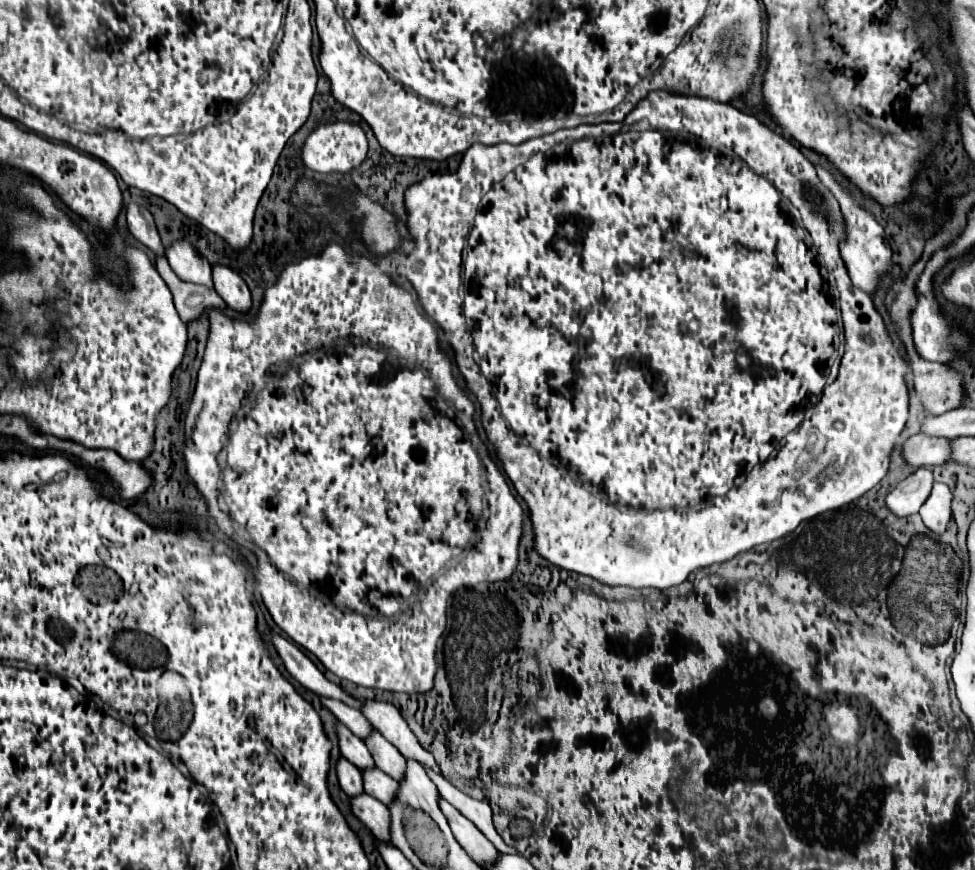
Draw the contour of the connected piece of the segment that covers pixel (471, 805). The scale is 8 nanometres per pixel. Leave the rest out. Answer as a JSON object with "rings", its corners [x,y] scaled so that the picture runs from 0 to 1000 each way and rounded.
{"rings":[[[435,879],[435,884],[437,884],[439,893],[445,898],[445,902],[449,905],[451,914],[453,914],[455,918],[459,918],[459,923],[464,923],[470,932],[474,932],[484,946],[488,946],[488,951],[505,967],[505,971],[507,971],[513,980],[531,980],[529,976],[521,974],[521,971],[515,967],[515,962],[509,957],[509,953],[507,953],[507,948],[505,948],[505,930],[503,930],[503,925],[501,925],[498,921],[488,921],[488,918],[484,918],[482,914],[474,911],[474,909],[468,907],[455,891],[447,889],[443,882]]]}

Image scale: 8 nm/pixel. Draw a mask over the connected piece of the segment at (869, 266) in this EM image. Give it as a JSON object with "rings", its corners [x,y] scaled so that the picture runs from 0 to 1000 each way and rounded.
{"rings":[[[835,190],[835,192],[837,192],[837,199],[839,199],[841,210],[843,210],[853,224],[857,224],[857,229],[859,229],[859,233],[862,233],[862,243],[864,243],[864,249],[866,249],[866,266],[868,266],[868,272],[862,277],[859,284],[862,284],[864,300],[866,300],[866,305],[868,305],[868,309],[870,309],[870,316],[872,316],[874,325],[882,328],[882,332],[886,332],[886,334],[892,339],[892,337],[896,334],[896,330],[898,330],[898,321],[901,321],[903,316],[907,316],[907,314],[913,309],[915,289],[913,289],[913,284],[909,282],[907,263],[905,263],[905,259],[898,254],[898,249],[896,249],[892,243],[884,240],[884,238],[876,231],[874,222],[857,208],[857,199],[855,199],[855,197],[851,197],[851,194],[843,192],[843,190]]]}

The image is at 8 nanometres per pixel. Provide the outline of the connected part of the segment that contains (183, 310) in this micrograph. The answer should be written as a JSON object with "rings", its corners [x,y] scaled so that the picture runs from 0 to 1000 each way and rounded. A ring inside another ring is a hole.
{"rings":[[[166,293],[160,295],[160,309],[166,316],[166,321],[170,323],[170,328],[174,330],[174,334],[178,339],[178,351],[191,371],[201,367],[209,355],[217,355],[217,353],[230,355],[232,353],[230,344],[219,332],[215,332],[211,328],[189,325],[187,321],[183,321],[183,316],[172,305],[170,295],[166,295]]]}

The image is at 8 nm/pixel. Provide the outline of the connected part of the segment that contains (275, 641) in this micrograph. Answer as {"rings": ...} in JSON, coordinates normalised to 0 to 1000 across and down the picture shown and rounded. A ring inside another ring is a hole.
{"rings":[[[277,728],[277,739],[281,741],[281,746],[285,748],[285,753],[289,755],[291,760],[291,767],[293,771],[308,785],[312,787],[314,792],[322,794],[324,799],[330,799],[330,801],[341,801],[341,803],[349,803],[353,806],[355,810],[359,813],[369,813],[369,806],[359,801],[355,794],[351,794],[347,787],[338,785],[330,771],[295,734],[283,730],[283,728]]]}

